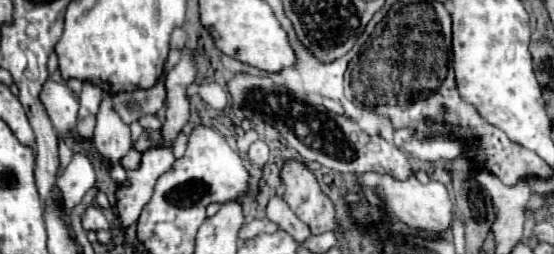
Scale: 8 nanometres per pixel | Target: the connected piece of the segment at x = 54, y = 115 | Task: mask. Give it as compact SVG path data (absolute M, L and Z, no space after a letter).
M48 80L42 88L40 100L46 106L46 112L54 128L60 134L74 136L76 126L78 126L78 110L80 110L78 94L74 94L64 82Z

